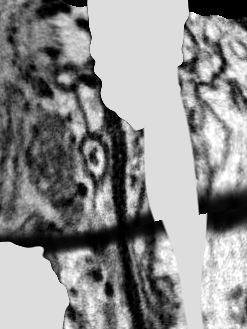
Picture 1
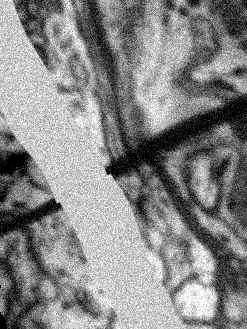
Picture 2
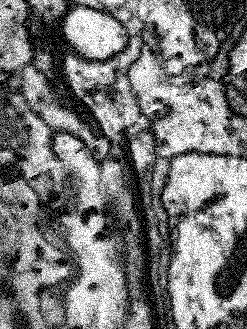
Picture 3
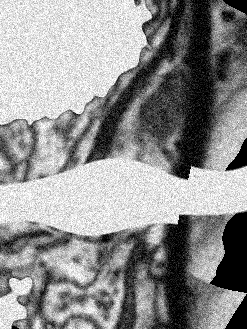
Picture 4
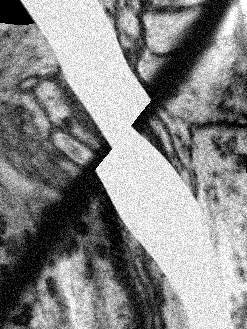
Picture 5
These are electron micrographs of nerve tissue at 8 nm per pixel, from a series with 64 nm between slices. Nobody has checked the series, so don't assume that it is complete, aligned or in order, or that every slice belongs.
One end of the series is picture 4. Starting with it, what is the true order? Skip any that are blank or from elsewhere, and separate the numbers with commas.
4, 1, 5, 2, 3

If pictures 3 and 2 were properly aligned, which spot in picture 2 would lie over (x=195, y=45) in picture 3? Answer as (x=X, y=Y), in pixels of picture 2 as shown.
(x=41, y=316)

